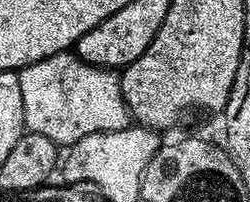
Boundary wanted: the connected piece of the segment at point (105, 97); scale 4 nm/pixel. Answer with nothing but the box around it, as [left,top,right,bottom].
[18,52,132,148]

